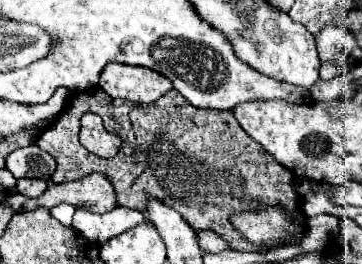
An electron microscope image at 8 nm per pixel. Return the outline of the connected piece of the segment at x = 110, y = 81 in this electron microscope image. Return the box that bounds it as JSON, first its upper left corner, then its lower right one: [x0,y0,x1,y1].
[99,63,173,103]

